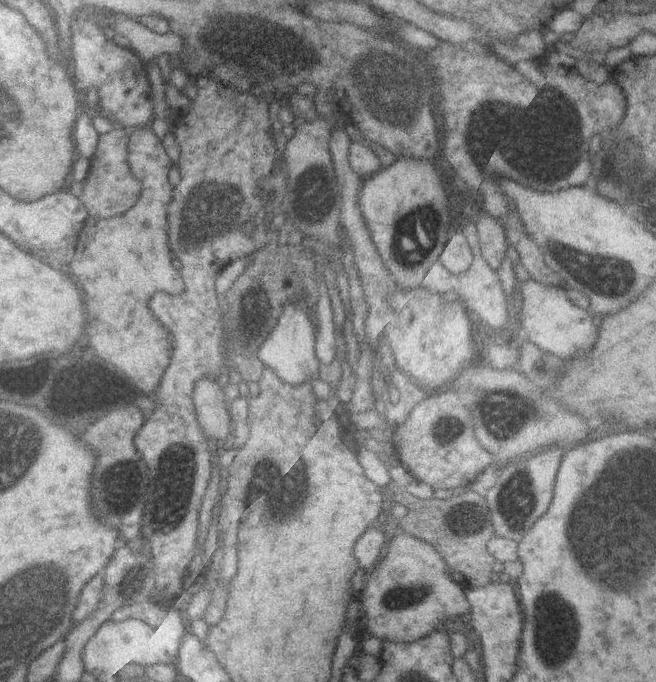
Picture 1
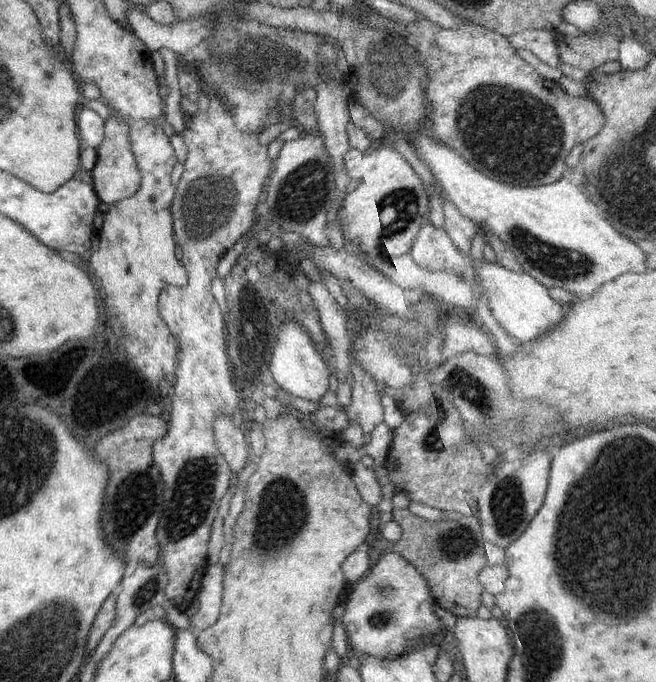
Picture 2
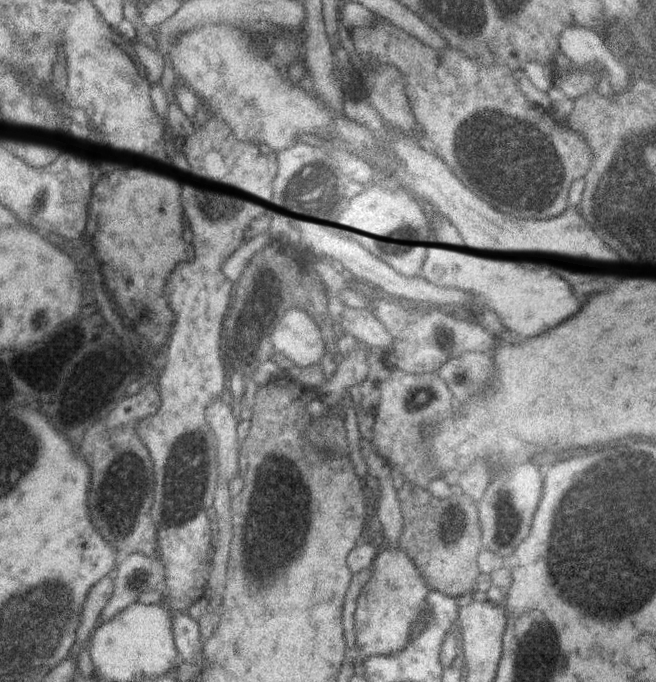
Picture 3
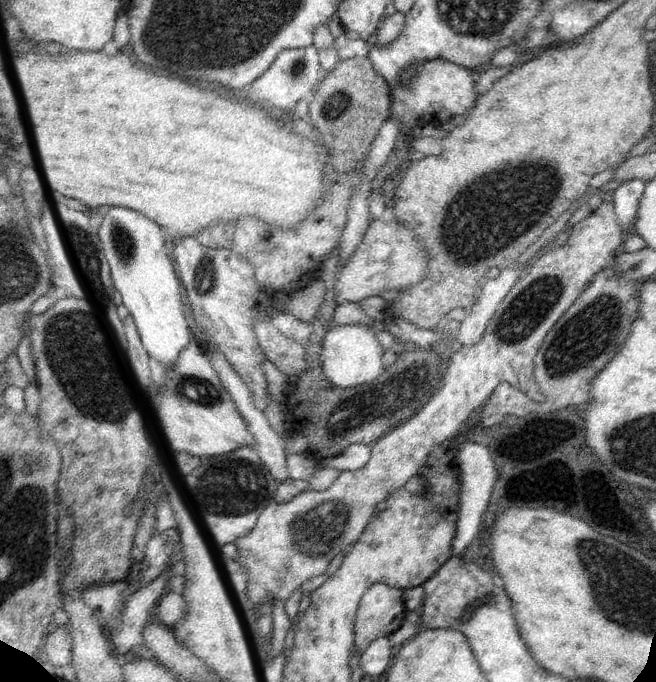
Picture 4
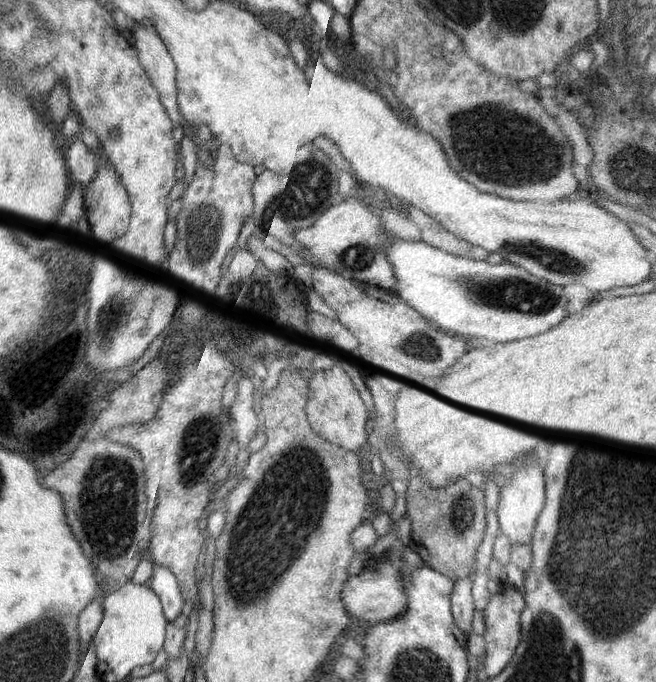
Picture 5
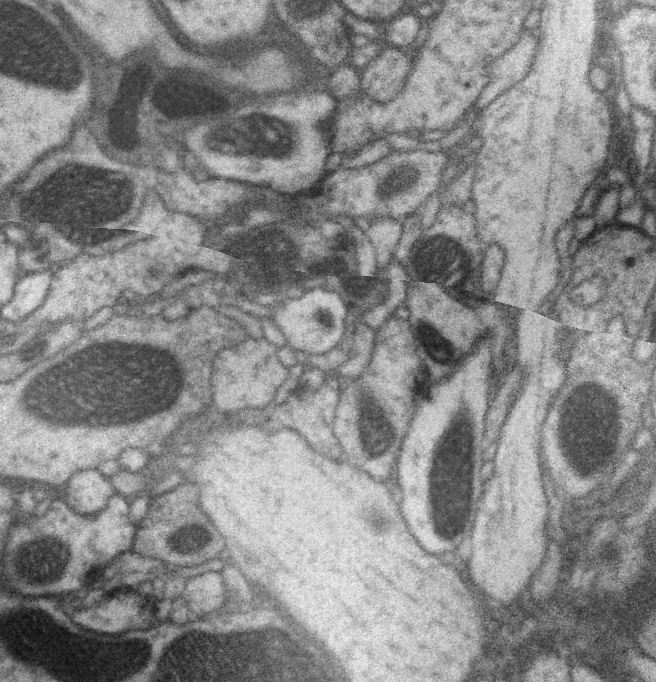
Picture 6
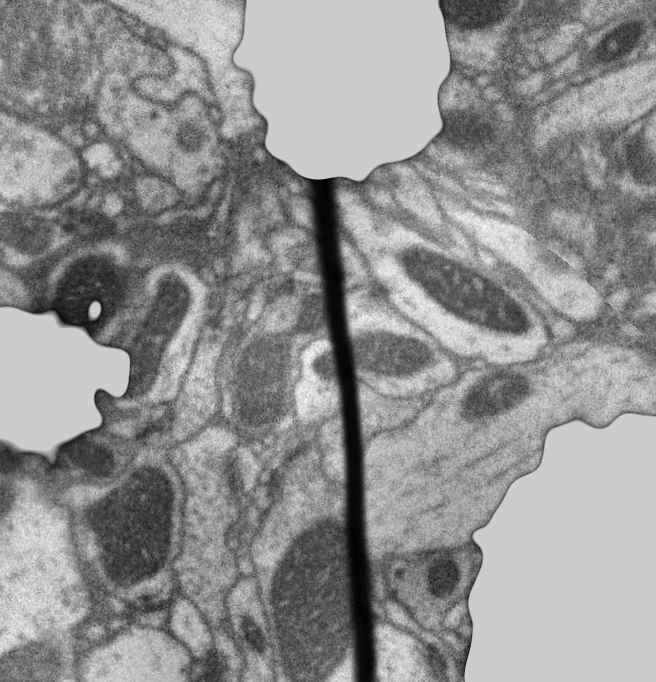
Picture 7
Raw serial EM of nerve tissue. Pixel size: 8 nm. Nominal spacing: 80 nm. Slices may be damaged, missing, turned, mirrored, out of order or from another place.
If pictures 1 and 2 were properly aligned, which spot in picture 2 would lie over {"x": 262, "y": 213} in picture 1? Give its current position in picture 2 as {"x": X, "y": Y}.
{"x": 254, "y": 203}

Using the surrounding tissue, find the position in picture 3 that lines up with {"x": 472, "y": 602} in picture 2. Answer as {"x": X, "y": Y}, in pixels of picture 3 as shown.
{"x": 470, "y": 585}

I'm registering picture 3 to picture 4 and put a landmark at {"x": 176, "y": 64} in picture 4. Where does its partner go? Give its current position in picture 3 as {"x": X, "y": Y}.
{"x": 616, "y": 458}

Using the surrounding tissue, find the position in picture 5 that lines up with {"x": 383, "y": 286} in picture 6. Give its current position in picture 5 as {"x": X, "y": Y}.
{"x": 276, "y": 280}

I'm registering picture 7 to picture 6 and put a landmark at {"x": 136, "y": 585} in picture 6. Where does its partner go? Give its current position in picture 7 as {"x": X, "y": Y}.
{"x": 463, "y": 636}

